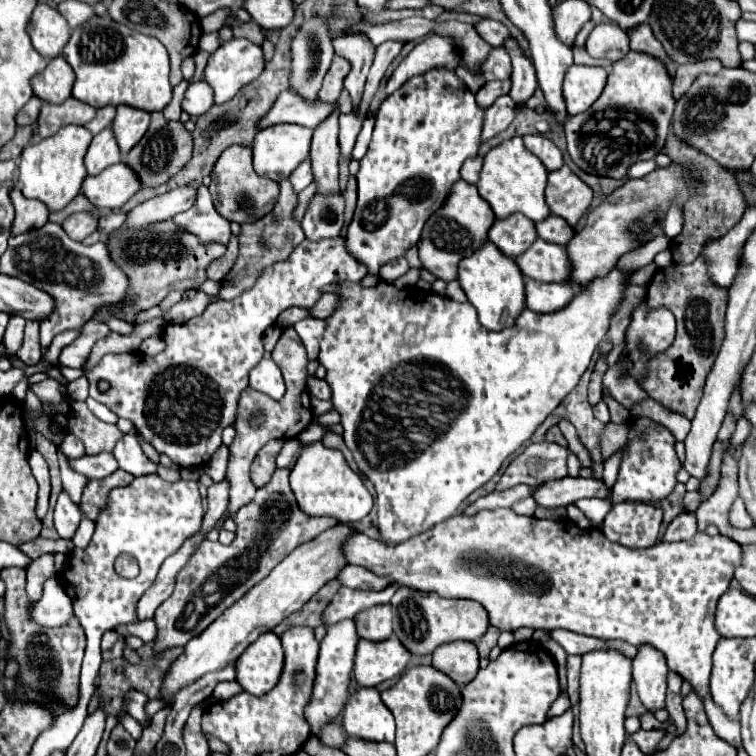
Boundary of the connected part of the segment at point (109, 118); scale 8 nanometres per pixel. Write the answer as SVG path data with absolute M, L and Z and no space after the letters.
M112 105L102 107L102 109L96 113L96 117L94 117L86 127L96 135L96 133L100 133L102 129L106 129L108 125L112 125L112 121L114 121L114 113L116 113L116 107L112 107Z

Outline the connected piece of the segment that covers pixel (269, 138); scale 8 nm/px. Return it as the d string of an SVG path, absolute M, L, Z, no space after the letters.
M272 125L266 129L260 129L254 139L254 169L258 175L268 177L272 181L282 181L286 179L308 155L310 155L310 141L312 141L312 129L302 127L302 125Z

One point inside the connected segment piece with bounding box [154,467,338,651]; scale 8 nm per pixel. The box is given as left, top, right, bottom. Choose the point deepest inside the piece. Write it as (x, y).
(268, 528)

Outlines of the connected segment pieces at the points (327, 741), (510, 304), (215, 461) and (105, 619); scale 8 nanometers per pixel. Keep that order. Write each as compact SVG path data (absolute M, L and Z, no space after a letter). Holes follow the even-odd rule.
M340 721L322 725L320 733L314 735L314 737L316 737L322 745L328 745L328 747L334 747L334 749L342 749L342 745L344 745L344 741L346 741L346 733L344 733Z
M490 241L484 243L476 253L460 261L458 269L458 283L464 289L468 301L476 307L478 319L486 329L500 331L516 323L516 317L526 307L526 293L524 293L524 275L512 257L504 257L496 245Z
M220 445L220 449L216 449L216 453L212 455L212 459L206 463L204 471L214 481L220 481L226 475L226 465L228 465L228 447L226 445Z
M158 473L140 475L134 477L132 483L116 487L108 493L106 505L98 513L96 531L88 547L74 547L70 553L66 553L66 567L58 577L66 595L72 599L76 619L88 637L80 675L80 691L84 695L94 693L94 679L102 659L100 639L104 631L138 621L136 605L144 591L154 583L162 561L180 549L180 545L200 529L202 519L202 497L194 481L180 479L168 483ZM122 553L128 553L138 561L140 575L136 579L122 579L116 575L114 559Z

